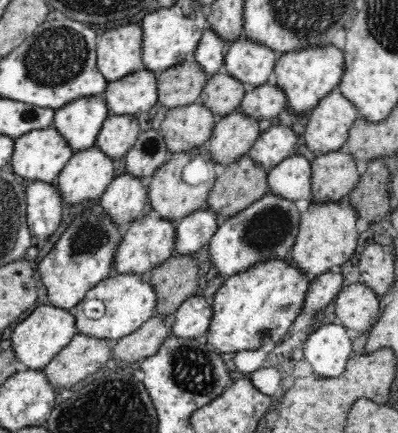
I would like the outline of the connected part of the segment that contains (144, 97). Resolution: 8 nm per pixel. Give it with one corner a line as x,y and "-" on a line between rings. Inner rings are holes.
143,68
115,82
108,82
103,94
110,114
139,116
158,101
156,73

